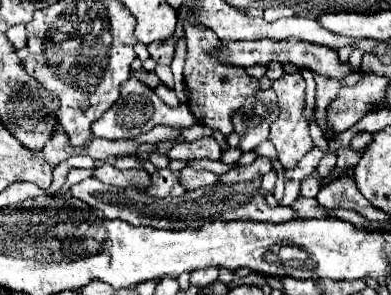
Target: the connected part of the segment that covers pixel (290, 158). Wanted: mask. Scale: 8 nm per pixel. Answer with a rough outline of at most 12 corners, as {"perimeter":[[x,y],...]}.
{"perimeter":[[284,73],[272,83],[280,117],[270,141],[284,169],[314,149],[302,115],[306,81]]}

